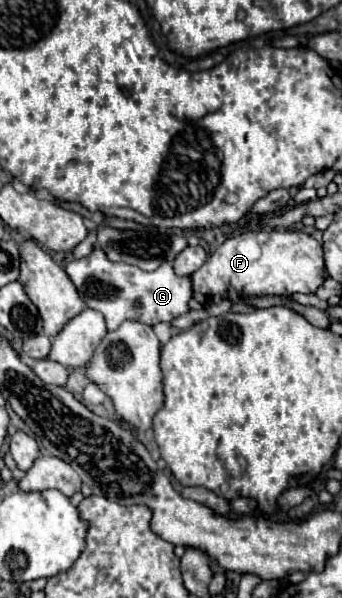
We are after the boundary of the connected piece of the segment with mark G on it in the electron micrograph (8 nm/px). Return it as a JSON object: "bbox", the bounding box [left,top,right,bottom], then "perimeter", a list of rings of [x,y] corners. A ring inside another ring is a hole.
{"bbox":[66,248,192,330],"perimeter":[[[94,248],[90,256],[72,260],[66,264],[66,274],[74,282],[80,298],[88,308],[102,312],[108,330],[116,330],[124,320],[140,320],[144,324],[172,322],[174,318],[186,314],[188,302],[192,298],[192,282],[190,276],[176,276],[170,262],[162,262],[158,270],[146,272],[138,266],[130,266],[124,262],[110,262],[102,250]],[[140,300],[140,310],[134,308],[134,302]]]}

